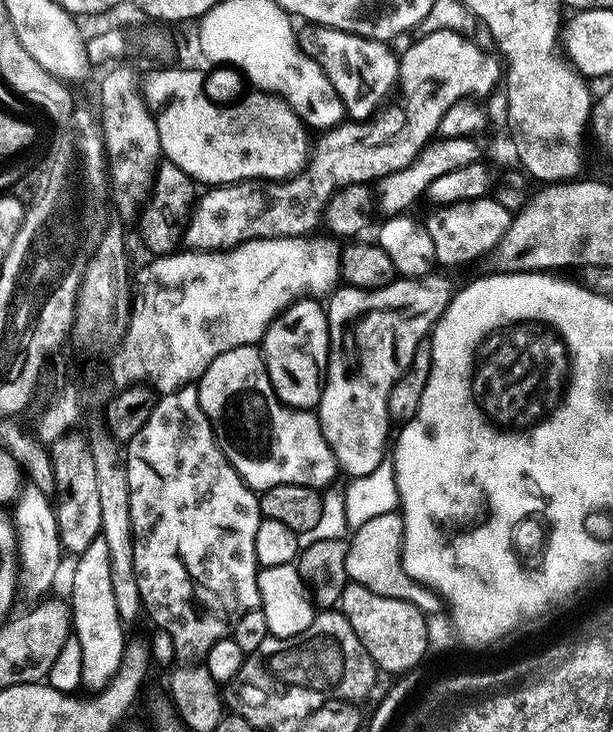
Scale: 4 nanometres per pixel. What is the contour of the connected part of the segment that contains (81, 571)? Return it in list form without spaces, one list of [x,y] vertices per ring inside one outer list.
[[[99,535],[86,546],[86,550],[79,553],[76,564],[76,573],[72,576],[72,600],[70,607],[72,610],[72,626],[74,629],[74,639],[82,646],[82,680],[83,687],[92,692],[101,692],[108,683],[118,674],[122,654],[126,647],[124,640],[125,625],[121,623],[118,608],[115,606],[113,587],[106,577],[111,573],[108,565],[108,551],[103,536]]]

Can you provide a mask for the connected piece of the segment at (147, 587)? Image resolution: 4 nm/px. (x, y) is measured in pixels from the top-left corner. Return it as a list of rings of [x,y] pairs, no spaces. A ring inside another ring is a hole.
[[[195,383],[183,384],[157,399],[150,418],[127,441],[126,463],[134,574],[143,611],[159,631],[170,634],[170,642],[174,642],[181,661],[199,661],[208,655],[214,642],[229,635],[236,617],[260,606],[254,554],[254,534],[258,534],[262,519],[260,497],[244,483],[216,444],[212,423],[202,410]]]

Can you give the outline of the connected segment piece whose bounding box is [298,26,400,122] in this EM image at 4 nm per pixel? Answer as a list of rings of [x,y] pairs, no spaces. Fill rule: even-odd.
[[[304,26],[298,32],[300,41],[300,49],[316,59],[322,66],[322,70],[326,74],[326,78],[330,78],[330,82],[334,86],[334,90],[338,90],[338,94],[344,103],[344,111],[353,121],[364,122],[369,119],[371,112],[376,112],[380,108],[380,103],[387,98],[392,92],[392,87],[397,87],[400,80],[400,61],[397,53],[391,52],[389,45],[382,40],[367,40],[358,34],[350,34],[342,30],[334,30],[333,28],[322,28],[319,26]]]

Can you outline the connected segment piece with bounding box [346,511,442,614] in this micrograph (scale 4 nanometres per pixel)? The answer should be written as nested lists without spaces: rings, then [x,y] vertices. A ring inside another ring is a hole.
[[[399,511],[390,514],[378,514],[378,518],[370,518],[363,526],[358,526],[348,540],[346,570],[351,583],[361,584],[374,594],[382,594],[386,598],[405,600],[425,614],[436,612],[442,606],[442,600],[428,584],[420,584],[411,580],[404,573],[405,545],[404,518]]]

